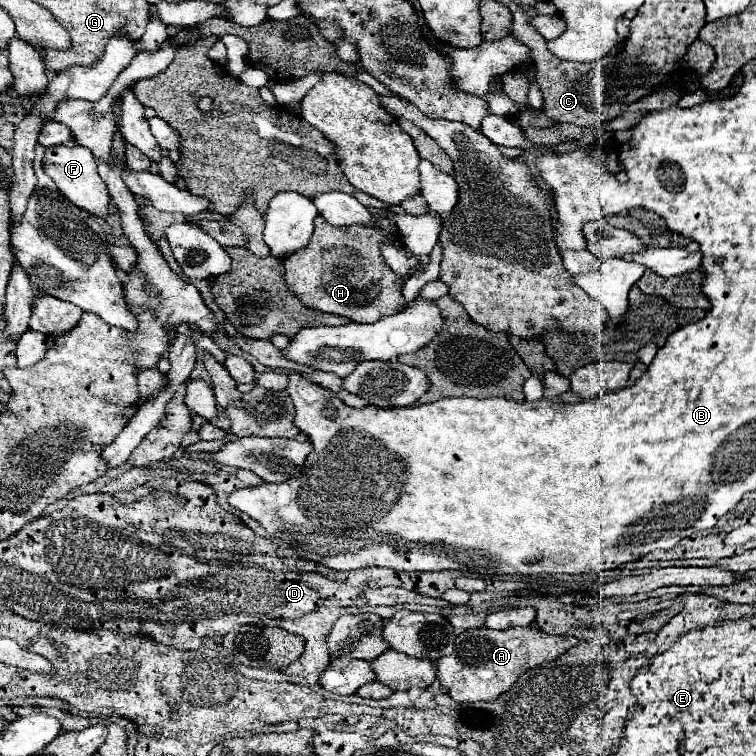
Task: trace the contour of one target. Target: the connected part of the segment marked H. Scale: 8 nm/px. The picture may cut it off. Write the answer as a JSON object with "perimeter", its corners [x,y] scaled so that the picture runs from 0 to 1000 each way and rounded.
{"perimeter":[[[419,286],[417,288],[417,307],[414,307],[409,323],[377,344],[380,381],[396,397],[401,397],[401,402],[406,402],[406,407],[456,418],[472,429],[478,429],[478,426],[493,429],[493,426],[504,423],[507,418],[522,415],[533,405],[533,389],[530,389],[530,381],[525,378],[525,370],[528,370],[525,362],[517,360],[517,354],[509,349],[509,344],[504,339],[501,320],[504,320],[504,310],[493,299],[478,299],[478,296],[438,299],[425,286]]]}

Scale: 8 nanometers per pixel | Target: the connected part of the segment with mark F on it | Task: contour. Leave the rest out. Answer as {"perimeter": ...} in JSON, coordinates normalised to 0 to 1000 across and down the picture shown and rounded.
{"perimeter":[[[67,193],[60,198],[57,206],[57,225],[60,230],[65,230],[70,235],[70,241],[75,243],[75,249],[102,272],[115,278],[118,283],[136,288],[142,286],[142,275],[144,275],[144,254],[139,241],[134,238],[134,233],[128,230],[128,214],[120,204],[120,198],[110,196],[110,193]]]}

